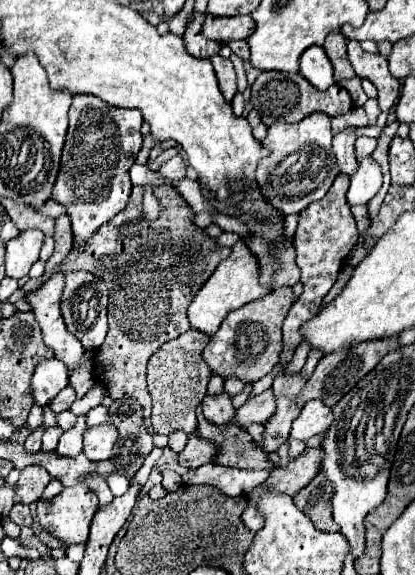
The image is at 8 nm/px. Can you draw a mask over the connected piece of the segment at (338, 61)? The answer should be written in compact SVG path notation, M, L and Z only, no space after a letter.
M331 32L327 38L325 38L325 52L329 54L329 60L335 68L335 80L341 80L341 78L351 78L355 76L353 72L353 66L349 64L349 58L347 58L347 40L341 32Z

